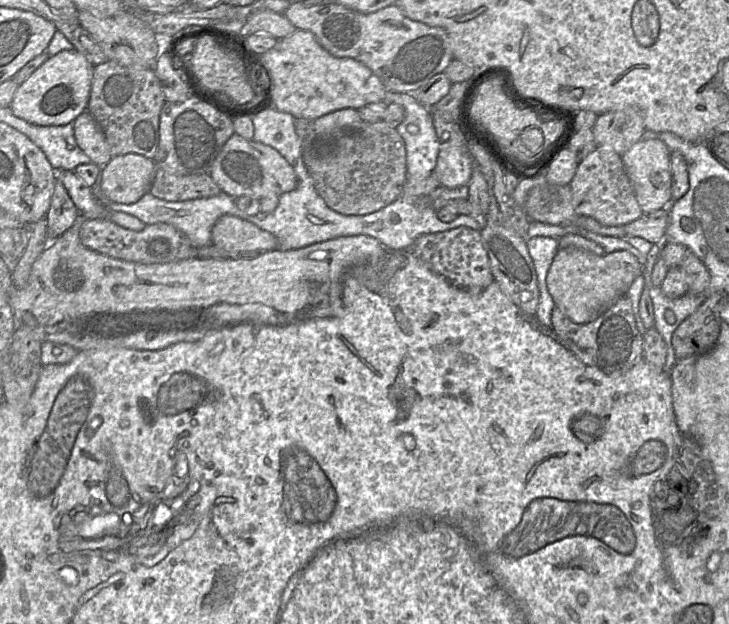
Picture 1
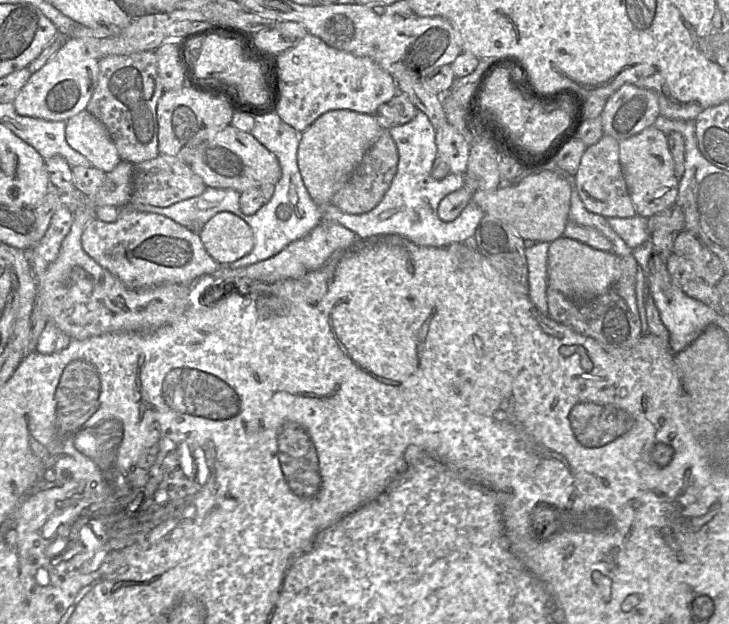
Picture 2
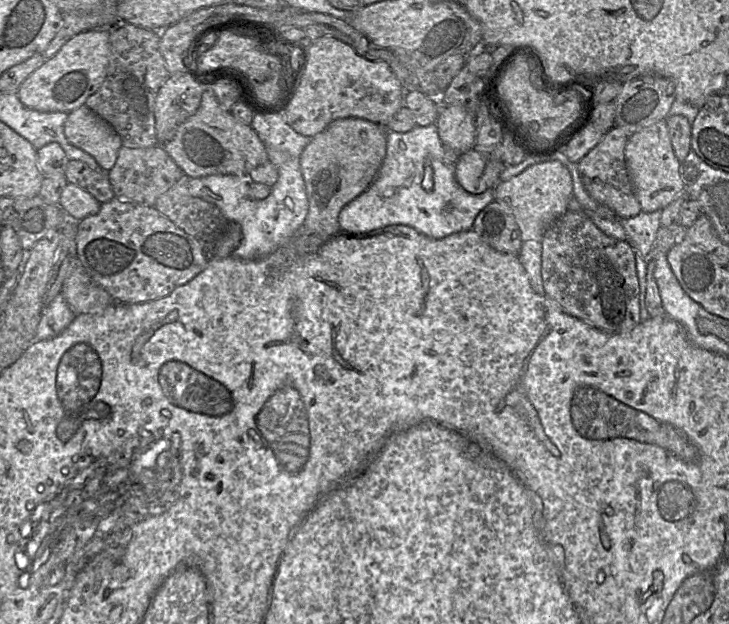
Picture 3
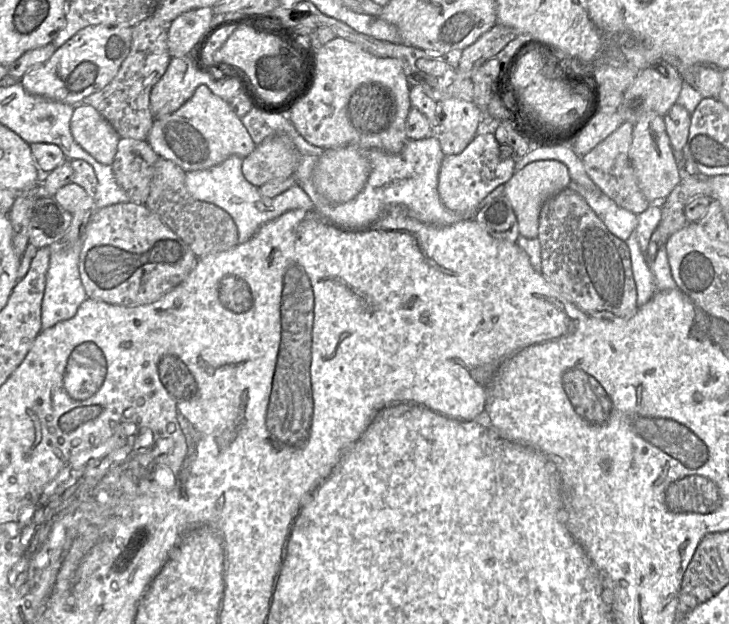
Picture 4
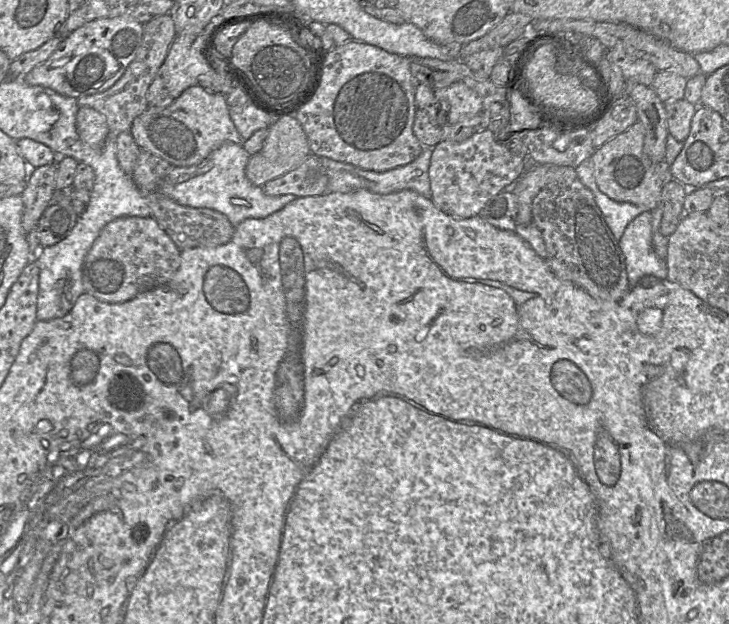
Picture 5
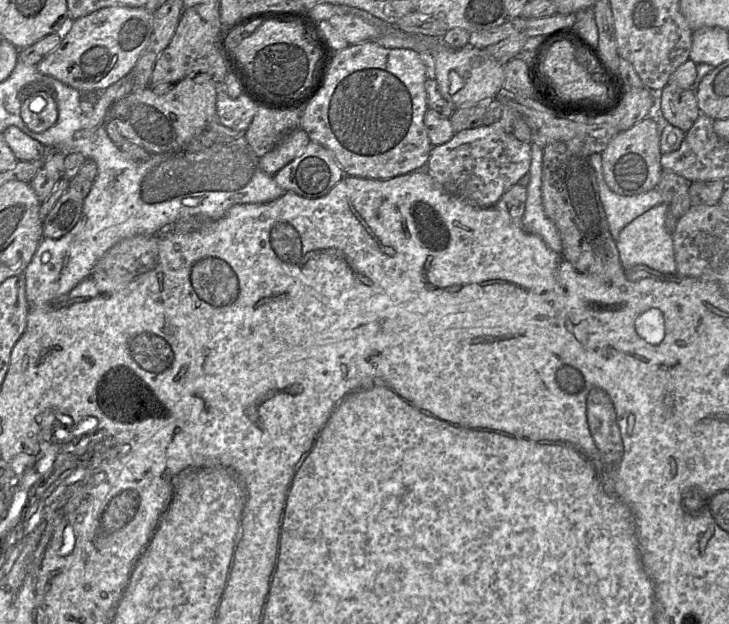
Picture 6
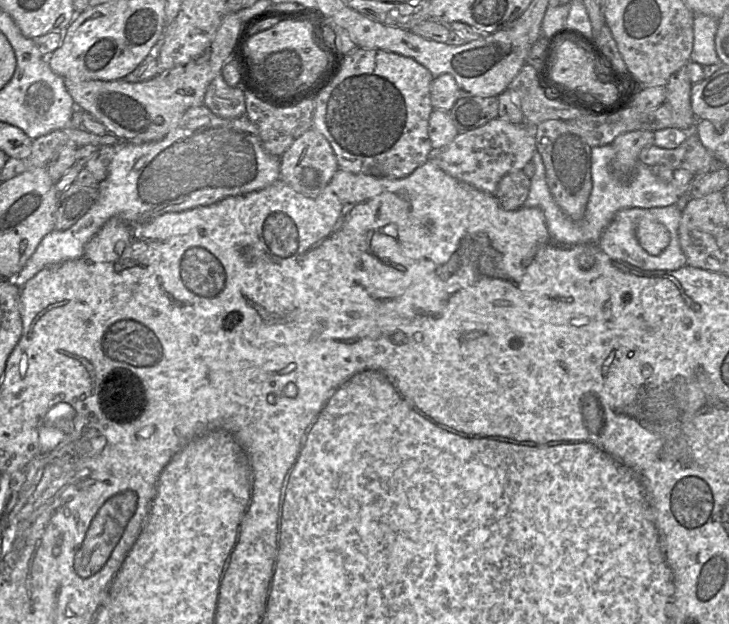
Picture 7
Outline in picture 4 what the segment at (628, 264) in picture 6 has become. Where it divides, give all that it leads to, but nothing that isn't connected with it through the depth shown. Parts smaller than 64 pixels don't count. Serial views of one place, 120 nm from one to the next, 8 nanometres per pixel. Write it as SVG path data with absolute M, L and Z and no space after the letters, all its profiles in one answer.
M635 230L625 242L630 251L632 272L637 292L637 307L640 308L646 304L658 290L645 255L640 250Z

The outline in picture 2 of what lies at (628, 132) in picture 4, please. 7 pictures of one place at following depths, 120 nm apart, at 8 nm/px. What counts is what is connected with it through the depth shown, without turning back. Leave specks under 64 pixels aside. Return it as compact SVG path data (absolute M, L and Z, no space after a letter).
M604 135L597 143L587 147L575 174L576 188L585 207L607 218L631 218L637 215L620 164L619 143L614 137Z

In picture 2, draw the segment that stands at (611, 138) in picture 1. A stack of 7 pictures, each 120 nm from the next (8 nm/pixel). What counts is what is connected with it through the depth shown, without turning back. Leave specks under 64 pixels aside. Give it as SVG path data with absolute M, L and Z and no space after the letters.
M624 84L607 99L600 118L604 135L622 141L652 126L659 115L653 90Z

